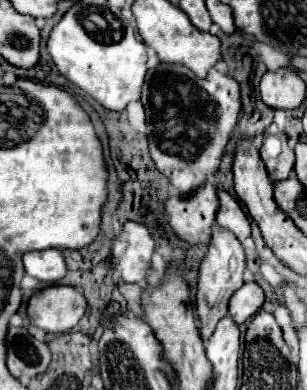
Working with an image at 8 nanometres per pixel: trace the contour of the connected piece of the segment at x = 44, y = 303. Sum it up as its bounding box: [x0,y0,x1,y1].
[27,285,87,333]

